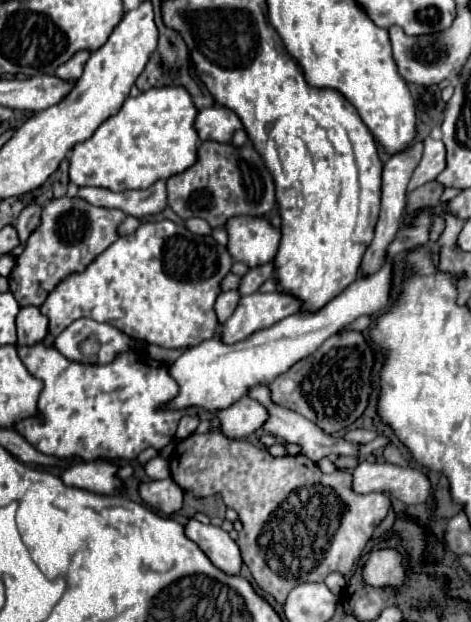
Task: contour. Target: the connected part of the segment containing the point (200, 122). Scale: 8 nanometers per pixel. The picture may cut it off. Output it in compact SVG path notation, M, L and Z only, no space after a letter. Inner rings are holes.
M225 107L201 109L197 115L197 121L195 121L195 129L197 129L201 141L215 139L219 143L229 143L233 133L241 127L243 125L241 125L239 117Z

